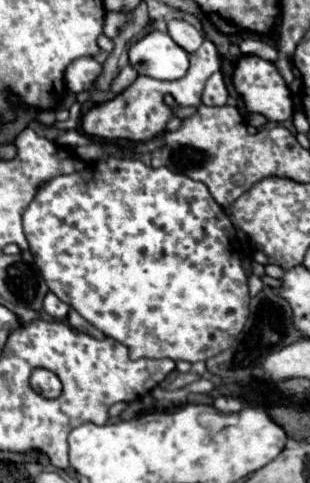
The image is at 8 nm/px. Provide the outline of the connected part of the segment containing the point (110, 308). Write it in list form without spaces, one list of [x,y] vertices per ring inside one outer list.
[[[106,157],[94,163],[88,163],[82,171],[74,171],[68,175],[58,175],[54,179],[50,179],[48,183],[44,183],[36,197],[32,199],[32,203],[28,205],[28,209],[22,215],[22,223],[24,223],[24,235],[26,241],[30,245],[30,253],[34,257],[34,263],[38,267],[38,271],[42,273],[48,289],[64,303],[68,303],[72,309],[76,309],[88,323],[92,323],[96,329],[100,329],[106,337],[112,337],[120,343],[124,343],[130,349],[132,359],[142,359],[142,357],[150,357],[150,359],[182,359],[182,361],[208,361],[210,357],[226,351],[226,347],[230,347],[232,339],[242,331],[246,315],[248,315],[248,303],[250,303],[250,295],[248,295],[248,279],[246,273],[240,265],[240,257],[234,249],[234,245],[238,243],[236,239],[236,229],[230,223],[224,207],[220,207],[208,187],[200,181],[190,179],[184,173],[174,173],[166,167],[154,169],[144,165],[138,159],[128,159],[128,157]]]

